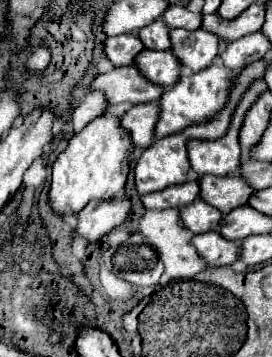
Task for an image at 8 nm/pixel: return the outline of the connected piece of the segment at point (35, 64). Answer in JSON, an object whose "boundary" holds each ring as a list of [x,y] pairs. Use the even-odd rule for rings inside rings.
{"boundary":[[[38,48],[30,58],[28,58],[28,70],[34,72],[42,72],[50,62],[50,52],[46,48]]]}

